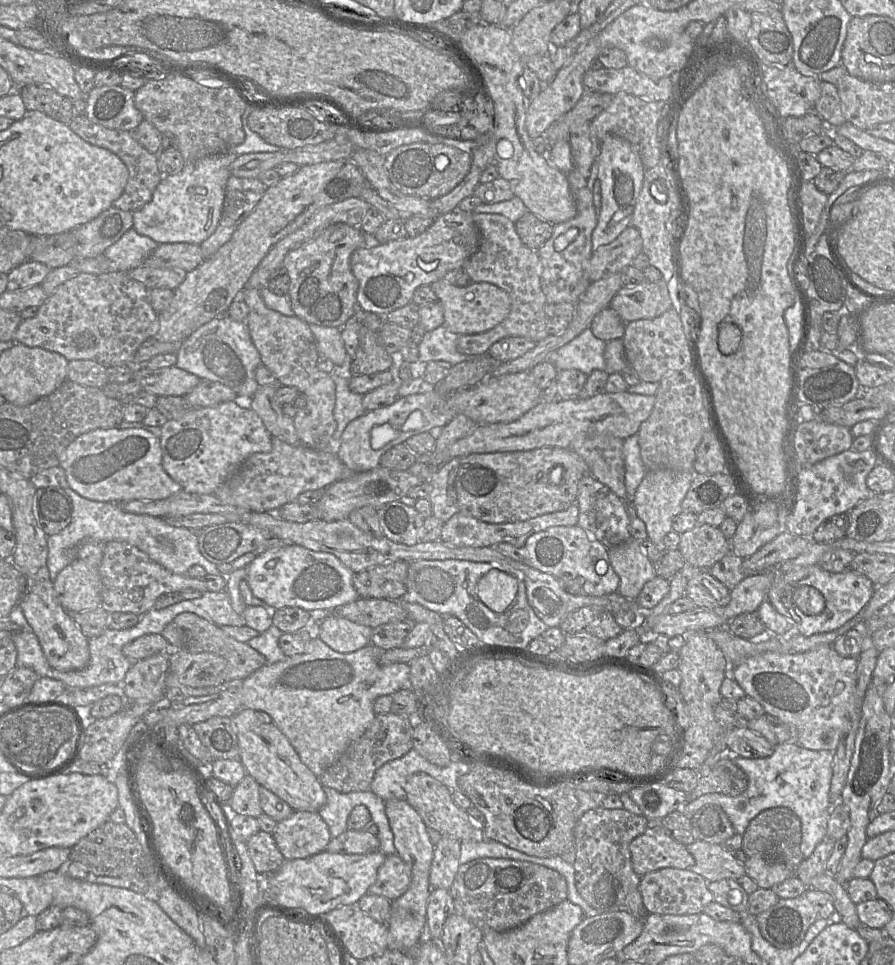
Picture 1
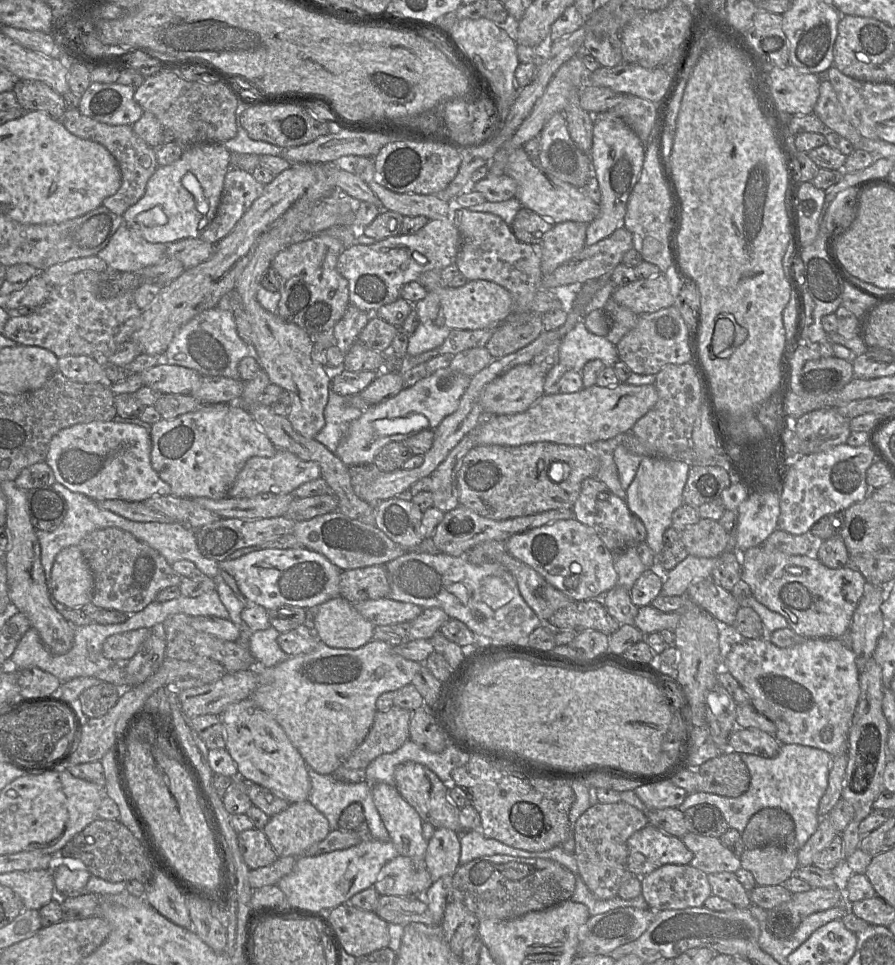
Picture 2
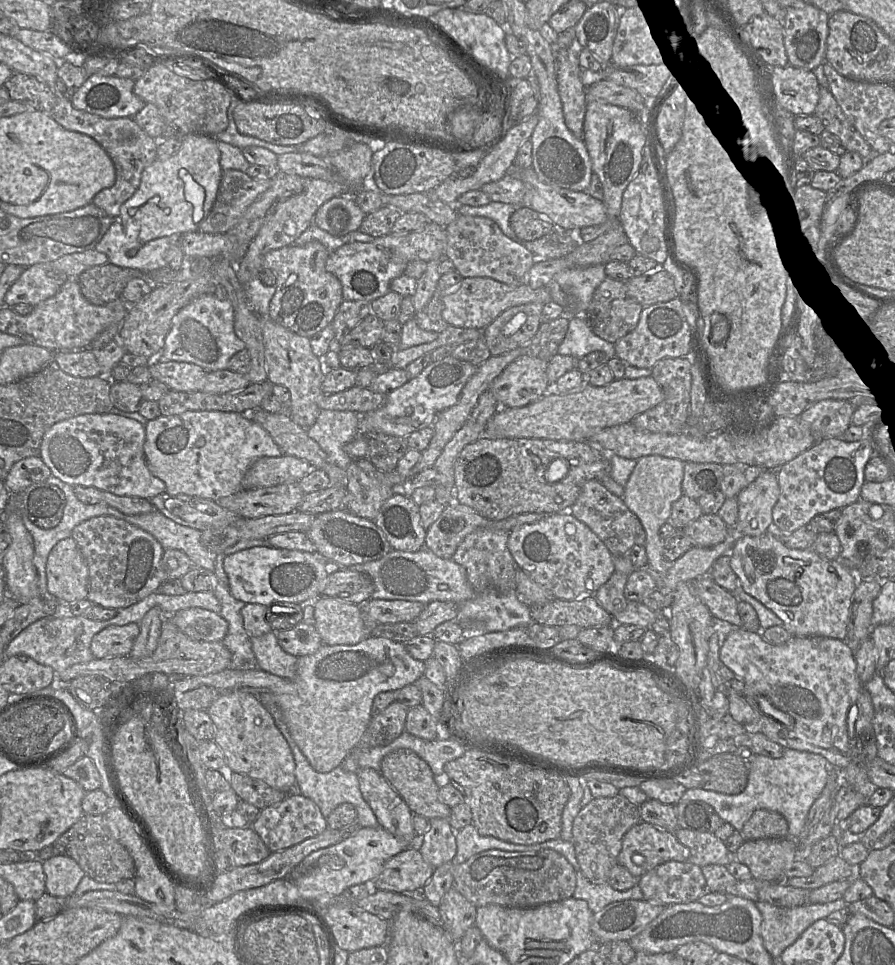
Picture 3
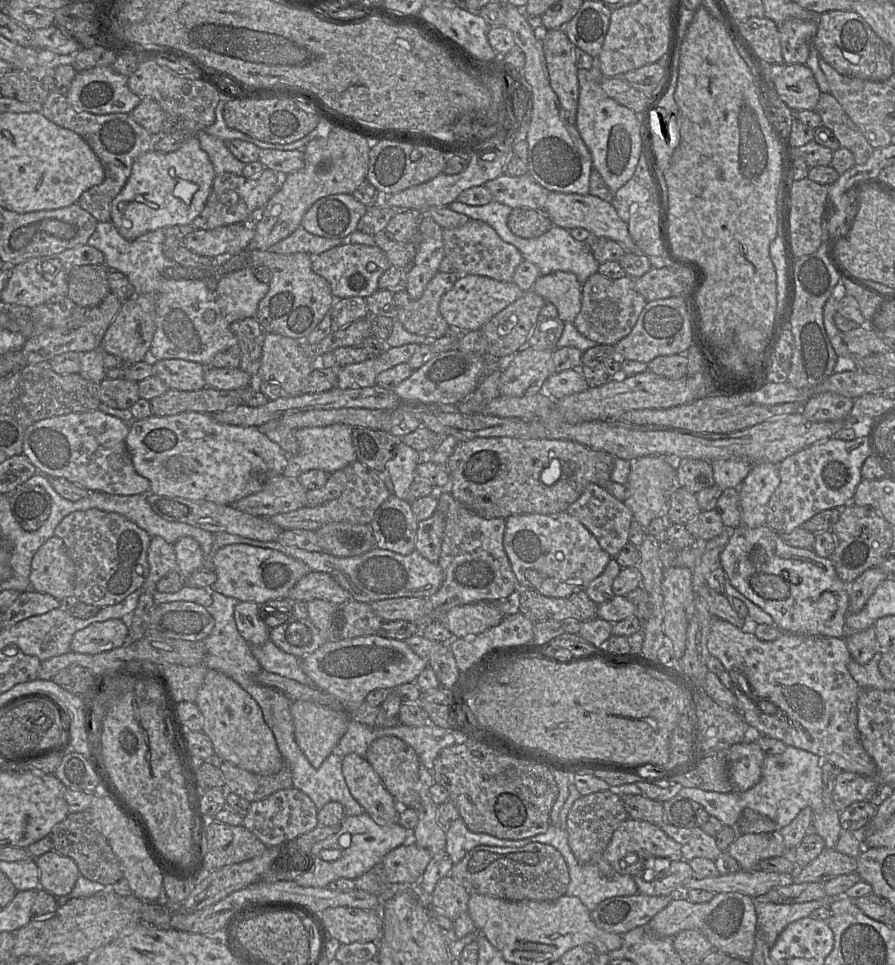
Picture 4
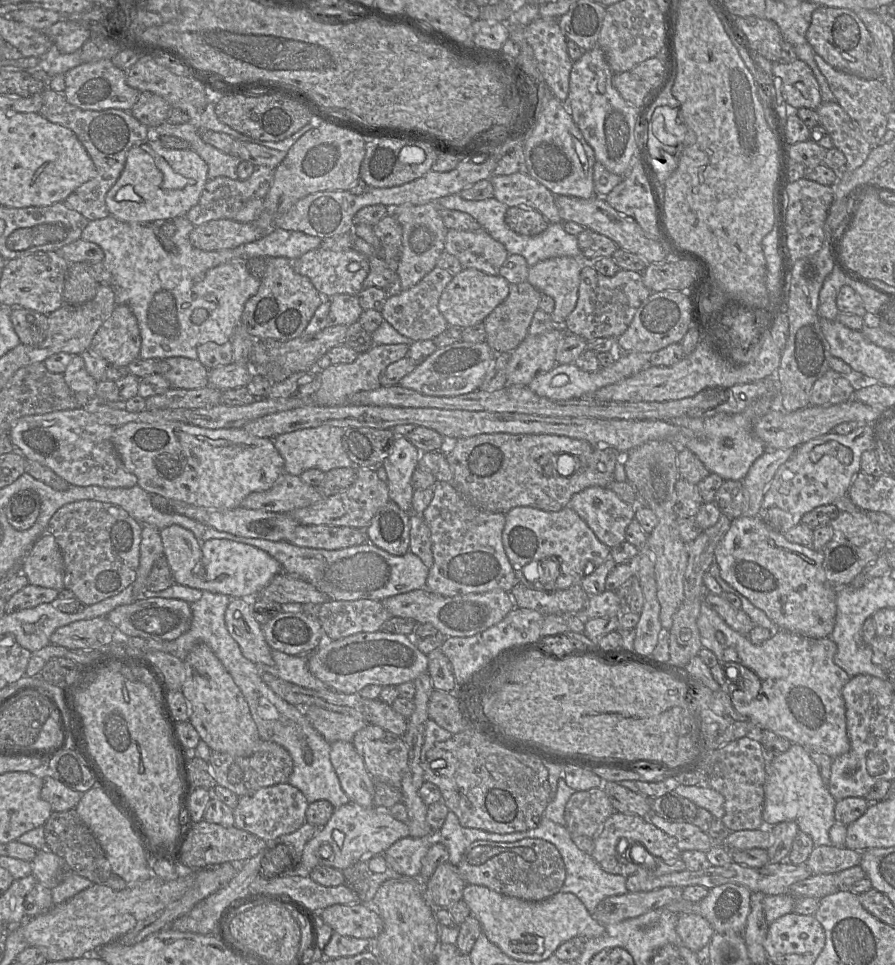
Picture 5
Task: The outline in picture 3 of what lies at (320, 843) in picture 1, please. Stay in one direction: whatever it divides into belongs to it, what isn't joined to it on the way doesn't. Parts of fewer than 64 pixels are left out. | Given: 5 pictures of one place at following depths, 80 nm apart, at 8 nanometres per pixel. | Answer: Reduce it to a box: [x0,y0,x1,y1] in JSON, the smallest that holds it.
[250,792,327,852]

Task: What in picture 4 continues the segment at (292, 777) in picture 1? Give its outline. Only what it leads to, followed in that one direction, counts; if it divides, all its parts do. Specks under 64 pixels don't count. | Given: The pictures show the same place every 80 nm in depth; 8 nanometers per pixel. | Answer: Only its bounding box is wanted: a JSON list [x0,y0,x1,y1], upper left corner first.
[194,669,284,775]

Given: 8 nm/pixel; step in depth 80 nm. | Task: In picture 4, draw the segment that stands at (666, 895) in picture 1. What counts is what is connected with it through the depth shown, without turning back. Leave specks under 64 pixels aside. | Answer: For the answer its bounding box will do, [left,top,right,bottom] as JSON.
[634,859,694,896]

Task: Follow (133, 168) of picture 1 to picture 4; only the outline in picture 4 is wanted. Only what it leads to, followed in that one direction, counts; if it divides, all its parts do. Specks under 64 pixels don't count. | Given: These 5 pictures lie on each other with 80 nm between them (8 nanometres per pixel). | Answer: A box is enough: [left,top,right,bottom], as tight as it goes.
[41,91,158,222]

